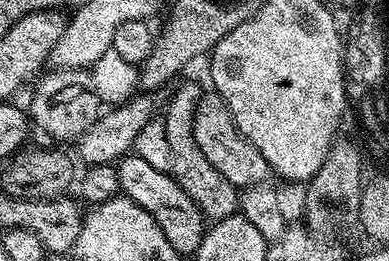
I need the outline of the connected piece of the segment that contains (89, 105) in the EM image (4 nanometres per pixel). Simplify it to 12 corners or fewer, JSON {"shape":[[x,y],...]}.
{"shape":[[90,71],[40,75],[29,116],[78,141],[101,115]]}

